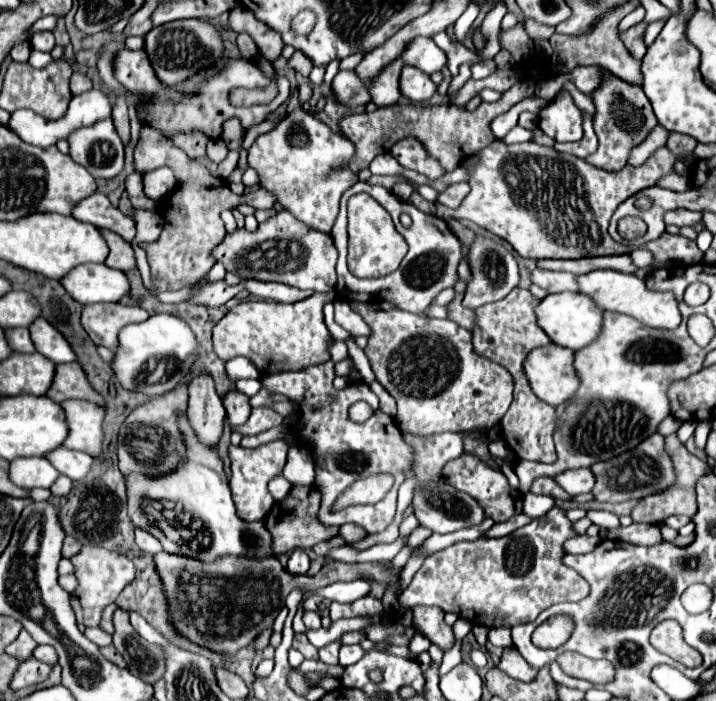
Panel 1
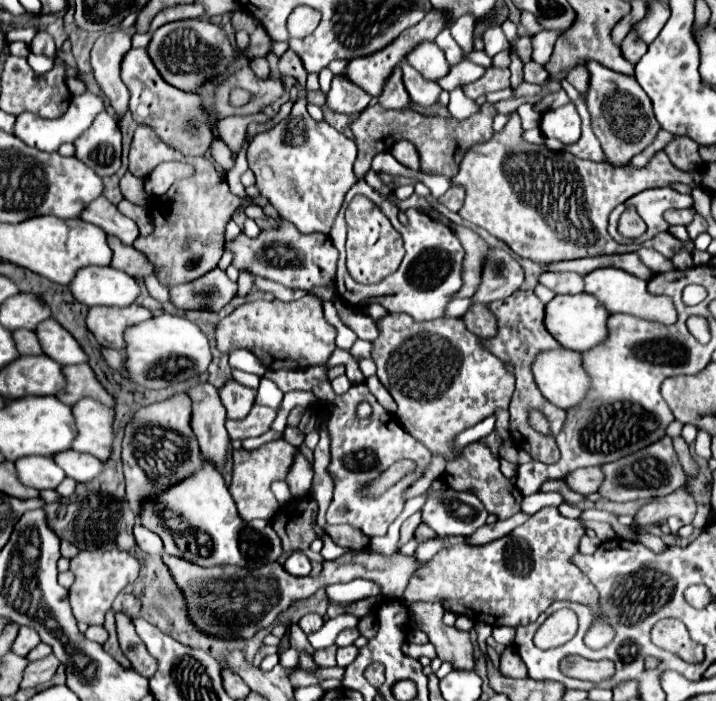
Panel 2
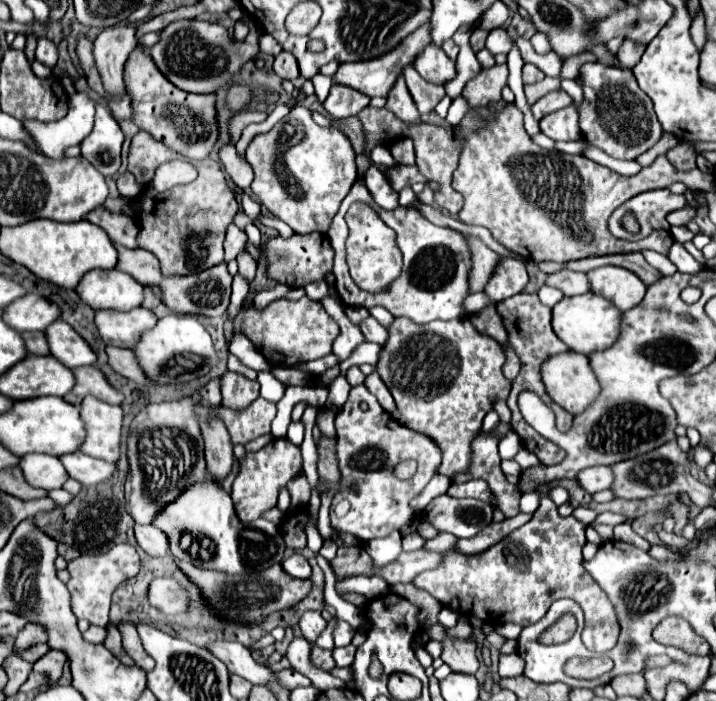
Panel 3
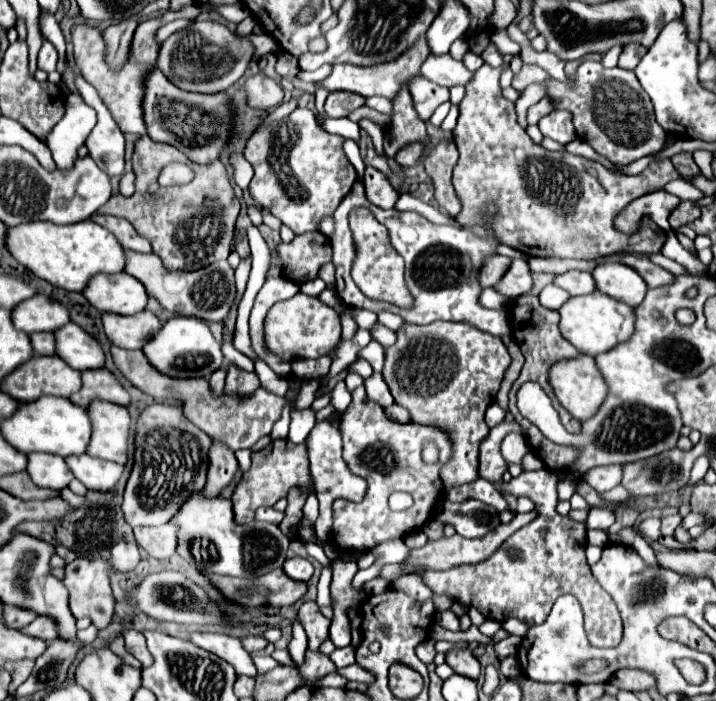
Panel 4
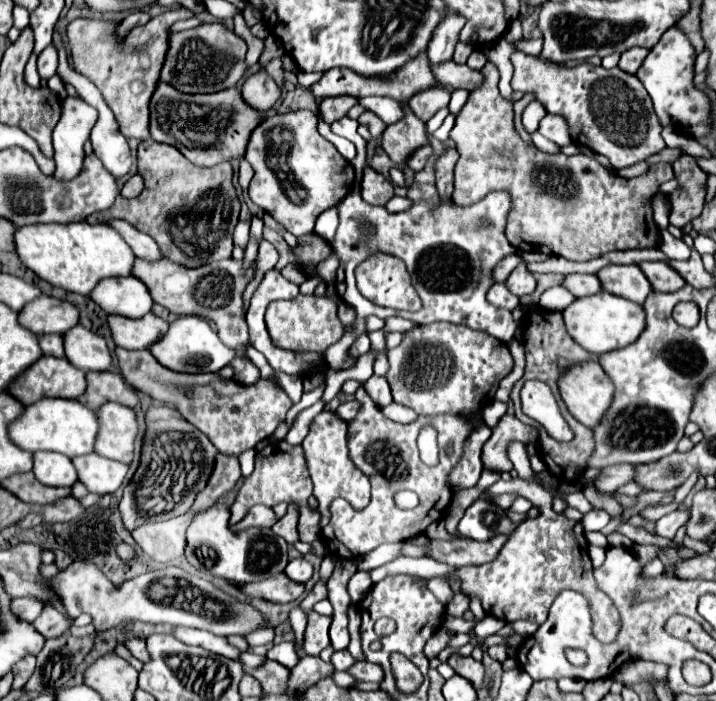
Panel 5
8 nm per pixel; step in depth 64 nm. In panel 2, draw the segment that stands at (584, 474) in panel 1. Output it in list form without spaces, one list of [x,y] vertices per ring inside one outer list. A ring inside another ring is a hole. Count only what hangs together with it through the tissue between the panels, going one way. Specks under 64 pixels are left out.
[[[594,466],[594,468],[580,468],[576,472],[572,472],[568,478],[566,478],[568,486],[580,494],[592,494],[592,492],[598,492],[600,484],[604,482],[604,472],[600,466]]]

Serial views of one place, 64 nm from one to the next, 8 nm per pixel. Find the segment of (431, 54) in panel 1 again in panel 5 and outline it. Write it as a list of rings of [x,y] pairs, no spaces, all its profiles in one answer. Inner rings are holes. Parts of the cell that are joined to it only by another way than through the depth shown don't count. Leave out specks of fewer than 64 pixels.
[[[454,62],[440,64],[440,66],[432,68],[432,72],[434,72],[438,82],[450,84],[454,88],[464,88],[464,90],[478,88],[480,80],[484,80],[484,76],[480,76],[480,70],[472,70],[466,64],[460,66],[460,64],[454,64]]]

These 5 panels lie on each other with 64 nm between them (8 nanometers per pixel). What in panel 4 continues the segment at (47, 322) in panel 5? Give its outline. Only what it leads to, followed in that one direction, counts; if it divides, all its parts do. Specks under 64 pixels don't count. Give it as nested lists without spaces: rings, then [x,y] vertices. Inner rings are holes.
[[[36,294],[12,310],[12,322],[22,332],[56,332],[70,322],[68,308],[44,294]]]

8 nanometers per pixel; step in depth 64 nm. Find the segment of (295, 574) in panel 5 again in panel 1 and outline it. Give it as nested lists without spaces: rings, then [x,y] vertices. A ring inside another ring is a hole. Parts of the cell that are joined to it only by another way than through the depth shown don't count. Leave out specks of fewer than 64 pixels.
[[[294,550],[288,558],[288,572],[292,574],[306,574],[308,568],[310,568],[310,558],[304,550]]]

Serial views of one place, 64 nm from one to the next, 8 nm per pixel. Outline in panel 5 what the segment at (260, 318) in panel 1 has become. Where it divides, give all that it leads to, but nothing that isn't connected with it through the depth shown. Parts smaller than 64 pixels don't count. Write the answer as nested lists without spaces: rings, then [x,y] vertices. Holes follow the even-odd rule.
[[[328,284],[328,290],[324,296],[304,296],[298,294],[292,300],[276,300],[268,306],[266,312],[266,326],[272,336],[272,342],[286,350],[312,350],[312,352],[324,352],[330,344],[338,342],[342,338],[342,322],[336,316],[336,288],[334,284]]]

